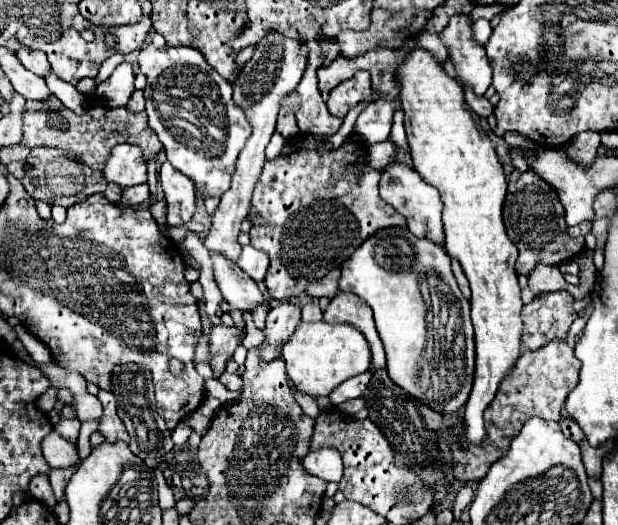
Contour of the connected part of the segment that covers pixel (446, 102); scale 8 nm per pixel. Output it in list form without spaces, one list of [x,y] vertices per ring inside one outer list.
[[[415,49],[399,67],[401,103],[405,113],[405,131],[413,157],[415,171],[433,185],[445,207],[445,251],[457,259],[471,285],[471,319],[475,327],[475,381],[465,405],[463,425],[465,439],[471,445],[481,445],[487,439],[483,411],[493,401],[501,381],[511,375],[523,347],[521,321],[521,289],[513,261],[517,247],[505,233],[503,201],[507,179],[495,147],[481,127],[479,115],[471,111],[463,99],[463,87],[445,75],[443,67],[425,49]]]

